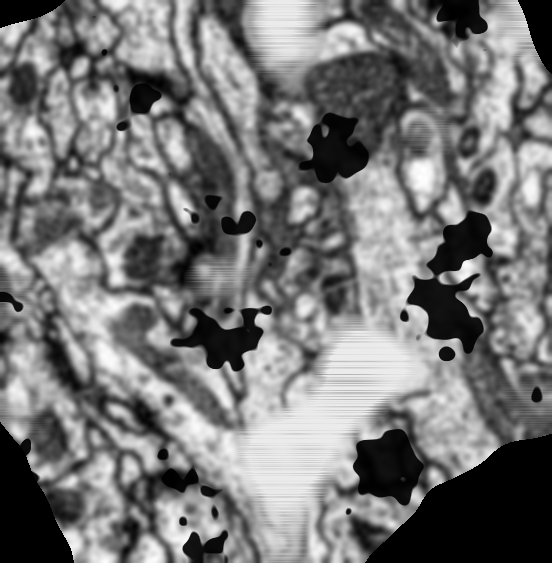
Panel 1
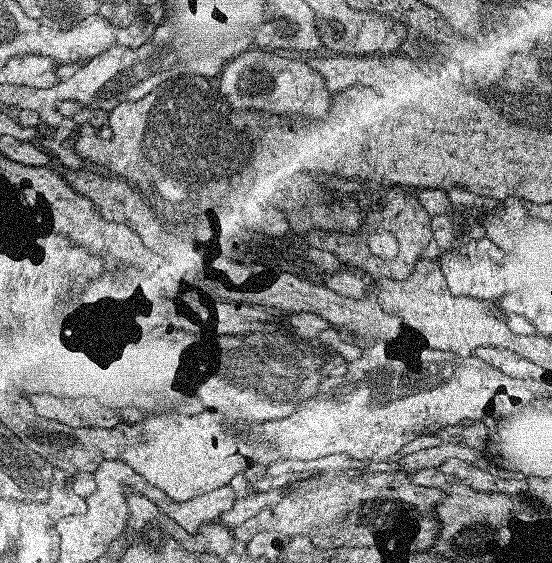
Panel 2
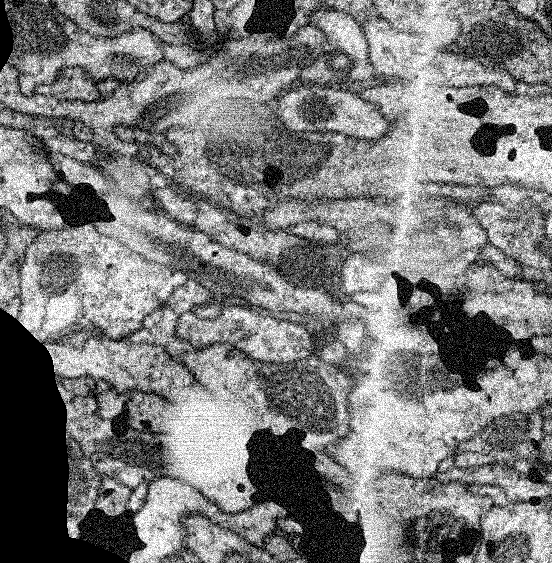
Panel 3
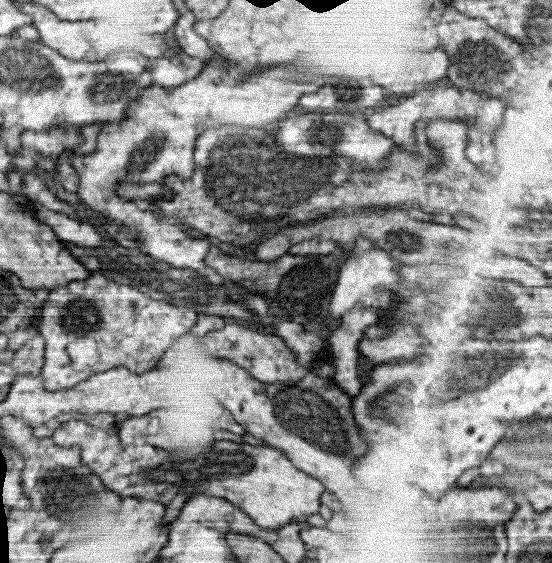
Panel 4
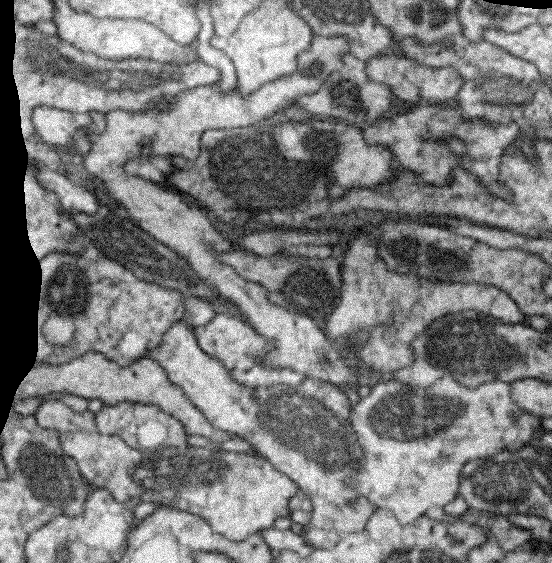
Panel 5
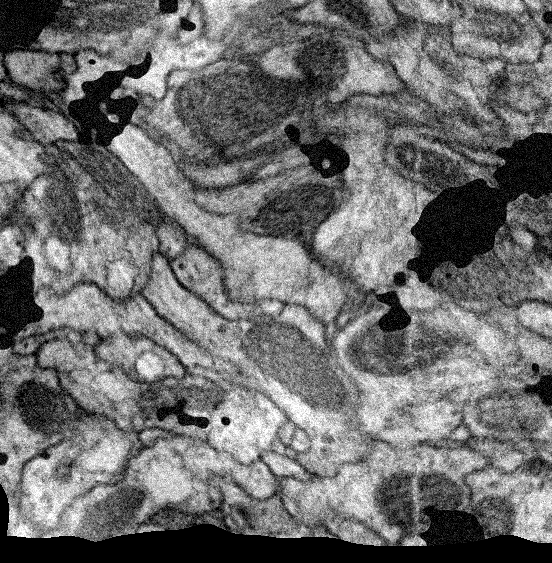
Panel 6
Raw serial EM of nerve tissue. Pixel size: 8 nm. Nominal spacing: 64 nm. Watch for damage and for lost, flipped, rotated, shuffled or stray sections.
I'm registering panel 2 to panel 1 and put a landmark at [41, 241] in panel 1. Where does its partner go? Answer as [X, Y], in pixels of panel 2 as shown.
[193, 468]

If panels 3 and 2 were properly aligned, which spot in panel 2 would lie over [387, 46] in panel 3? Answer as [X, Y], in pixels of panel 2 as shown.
[338, 22]

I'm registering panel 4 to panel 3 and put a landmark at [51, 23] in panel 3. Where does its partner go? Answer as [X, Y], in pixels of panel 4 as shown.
[36, 56]

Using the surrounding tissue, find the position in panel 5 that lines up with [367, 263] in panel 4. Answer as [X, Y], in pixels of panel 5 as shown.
[367, 276]

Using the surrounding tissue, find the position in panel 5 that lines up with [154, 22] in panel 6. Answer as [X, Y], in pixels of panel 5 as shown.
[189, 81]

